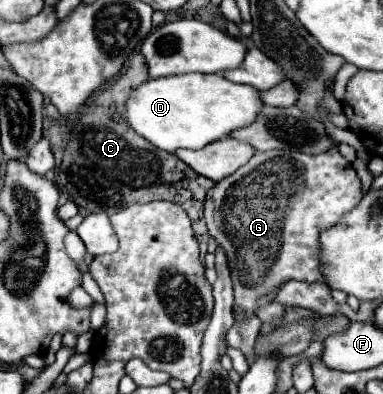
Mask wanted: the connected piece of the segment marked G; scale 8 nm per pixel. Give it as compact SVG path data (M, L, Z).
M337 146L317 156L301 156L299 160L275 162L269 168L275 176L267 176L267 160L257 160L255 154L207 192L205 220L209 234L227 254L235 292L233 316L237 322L251 318L257 308L273 302L281 284L289 280L325 282L319 260L319 236L325 228L333 228L363 198L361 180L353 164L341 156Z

